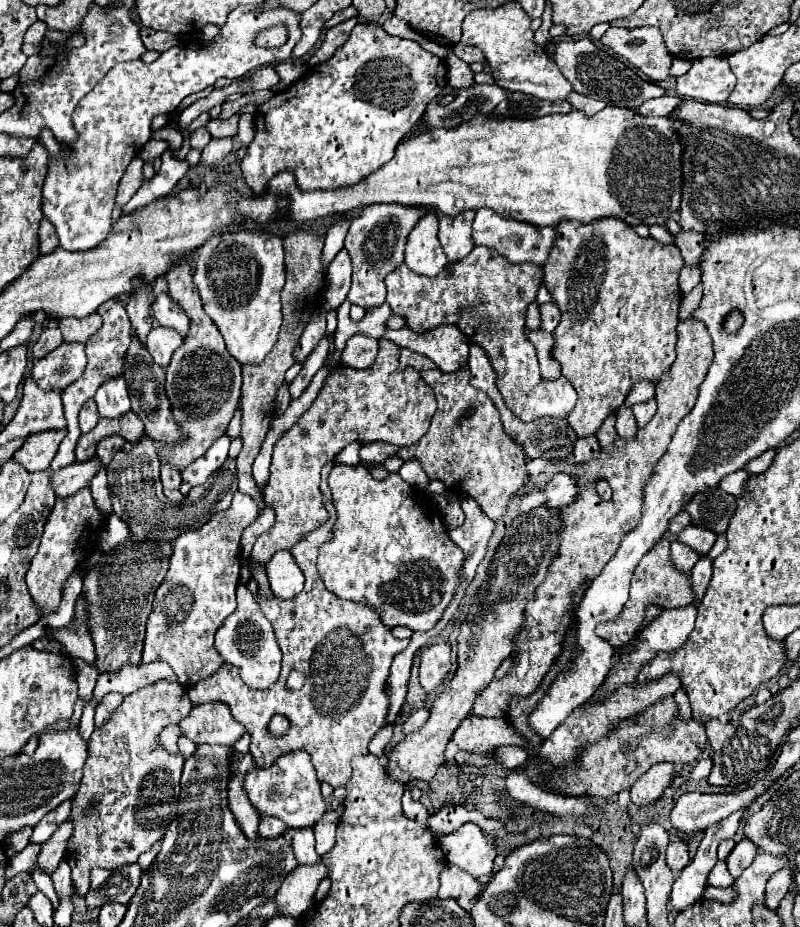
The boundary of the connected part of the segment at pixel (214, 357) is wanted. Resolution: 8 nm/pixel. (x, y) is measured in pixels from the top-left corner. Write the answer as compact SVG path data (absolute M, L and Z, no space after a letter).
M180 263L172 267L166 273L168 281L168 293L170 297L186 311L190 317L190 329L184 337L184 345L174 353L168 369L166 369L166 395L172 403L172 413L176 423L180 423L182 431L188 435L188 439L182 445L164 445L156 443L158 455L162 461L168 461L170 465L184 469L194 459L202 457L210 445L226 433L230 419L234 417L240 401L240 365L230 357L220 331L216 329L214 321L204 313L198 289L192 281L190 265Z

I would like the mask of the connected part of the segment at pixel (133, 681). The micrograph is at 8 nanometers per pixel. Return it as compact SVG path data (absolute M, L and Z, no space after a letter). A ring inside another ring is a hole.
M166 661L122 665L122 669L118 669L114 673L100 673L98 675L94 697L96 697L96 701L101 701L109 692L119 692L126 696L160 681L160 679L180 683L174 671L170 669L170 665L166 665Z

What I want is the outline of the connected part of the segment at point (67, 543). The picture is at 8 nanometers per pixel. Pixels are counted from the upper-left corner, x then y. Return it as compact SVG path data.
M80 489L72 497L56 499L56 505L44 527L40 549L36 557L32 559L32 565L26 573L28 591L34 597L36 605L42 609L42 613L52 613L58 609L60 599L62 599L64 581L86 559L86 555L92 553L92 545L94 541L98 541L98 535L106 525L104 521L106 521L106 515L96 507L90 495L90 489Z

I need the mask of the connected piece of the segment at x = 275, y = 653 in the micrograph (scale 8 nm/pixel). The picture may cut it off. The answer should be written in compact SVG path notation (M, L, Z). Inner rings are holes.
M238 585L236 599L238 599L236 611L224 621L224 625L216 633L216 649L226 663L236 665L240 669L240 677L248 687L268 689L278 681L280 675L280 661L282 661L280 647L274 639L270 621L264 617L264 613L256 603L256 597L246 589L246 585Z

